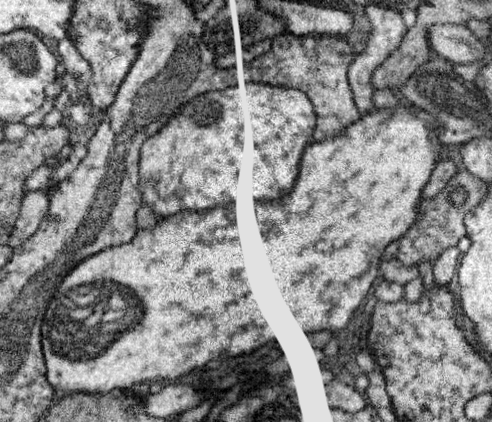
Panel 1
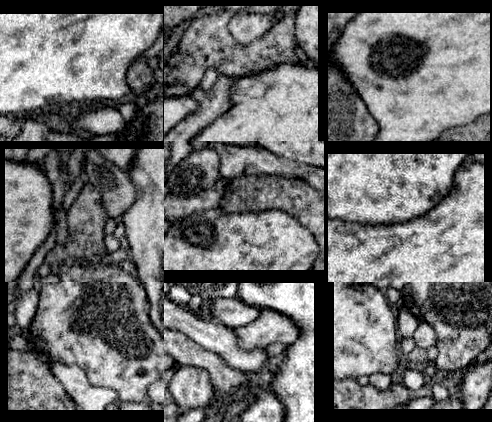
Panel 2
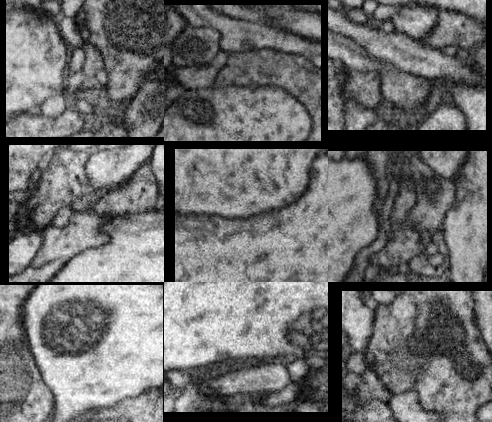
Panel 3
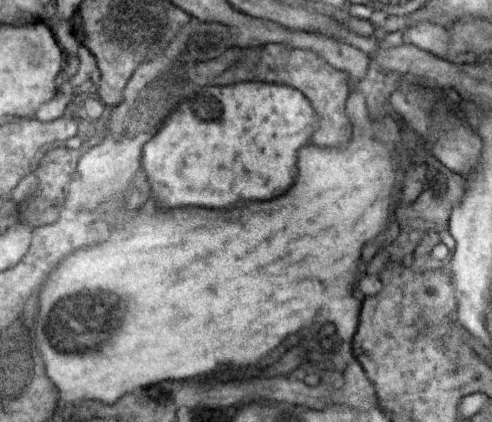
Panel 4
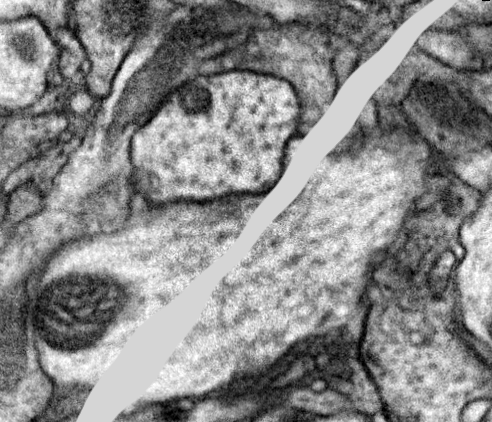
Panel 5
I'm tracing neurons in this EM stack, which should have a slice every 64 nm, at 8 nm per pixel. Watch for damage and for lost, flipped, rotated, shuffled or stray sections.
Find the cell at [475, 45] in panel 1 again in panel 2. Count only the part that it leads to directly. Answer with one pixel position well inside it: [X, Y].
[233, 314]

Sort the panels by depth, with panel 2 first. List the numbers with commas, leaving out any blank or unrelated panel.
2, 3, 4, 5, 1

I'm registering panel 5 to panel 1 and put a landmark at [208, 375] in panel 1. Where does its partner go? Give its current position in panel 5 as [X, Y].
[235, 387]

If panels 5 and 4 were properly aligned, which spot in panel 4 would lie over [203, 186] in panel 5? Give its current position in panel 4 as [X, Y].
[212, 194]

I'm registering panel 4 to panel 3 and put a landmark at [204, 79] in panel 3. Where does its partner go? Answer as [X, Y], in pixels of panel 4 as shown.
[212, 75]

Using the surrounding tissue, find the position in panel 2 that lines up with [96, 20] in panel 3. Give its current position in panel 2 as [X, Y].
[424, 292]

